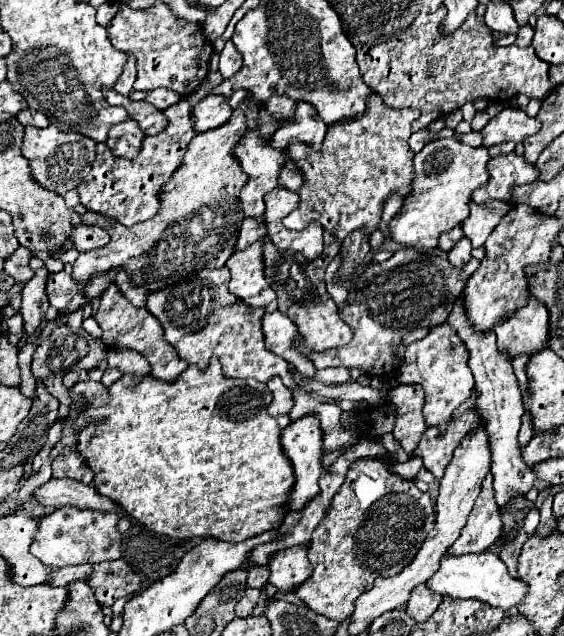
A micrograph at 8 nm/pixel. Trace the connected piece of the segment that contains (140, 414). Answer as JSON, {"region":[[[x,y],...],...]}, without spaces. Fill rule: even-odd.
{"region":[[[216,357],[210,359],[210,365],[206,371],[200,371],[198,367],[188,367],[176,381],[164,383],[154,379],[152,375],[146,375],[140,383],[132,383],[128,375],[122,375],[112,387],[110,387],[110,403],[100,409],[88,409],[90,423],[80,431],[78,437],[78,451],[84,455],[88,467],[94,471],[94,487],[100,495],[110,497],[116,505],[120,505],[128,517],[144,523],[150,531],[158,535],[168,535],[174,539],[192,539],[192,537],[214,537],[228,543],[238,543],[248,537],[254,537],[264,531],[272,531],[282,525],[284,517],[288,515],[288,497],[294,489],[294,467],[288,461],[282,445],[280,445],[280,427],[274,417],[268,415],[268,403],[272,401],[272,393],[268,391],[266,383],[260,383],[256,379],[232,379],[222,375],[222,367]]]}

